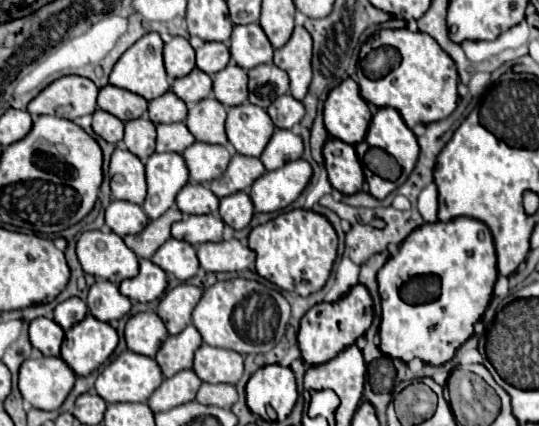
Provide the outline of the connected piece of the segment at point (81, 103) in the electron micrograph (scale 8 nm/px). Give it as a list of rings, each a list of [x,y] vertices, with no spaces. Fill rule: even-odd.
[[[62,76],[46,86],[30,104],[30,114],[52,114],[66,120],[92,114],[96,110],[98,88],[82,76]]]

